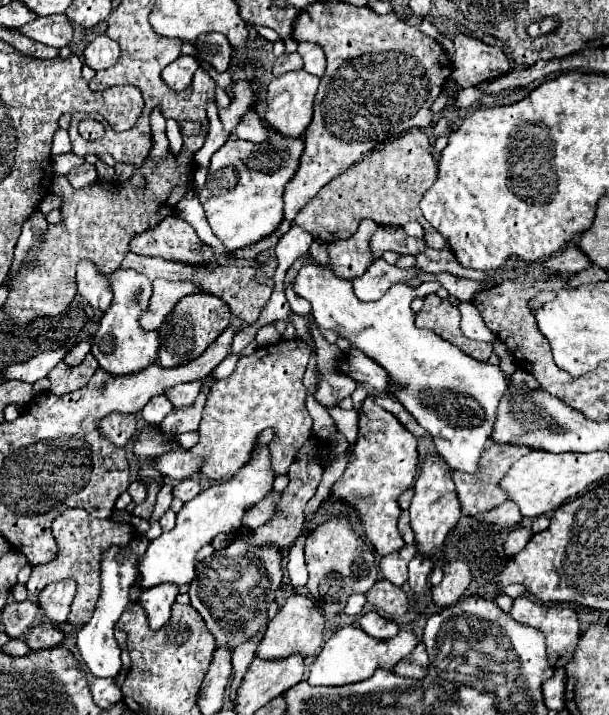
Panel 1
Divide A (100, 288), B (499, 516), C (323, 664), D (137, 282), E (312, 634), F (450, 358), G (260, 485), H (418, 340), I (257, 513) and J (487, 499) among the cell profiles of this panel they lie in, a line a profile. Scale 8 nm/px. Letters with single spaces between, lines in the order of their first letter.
A
B
C
D
E
F H
G
I
J

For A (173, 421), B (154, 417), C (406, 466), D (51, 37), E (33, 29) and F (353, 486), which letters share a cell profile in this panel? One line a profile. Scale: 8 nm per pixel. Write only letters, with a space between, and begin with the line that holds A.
A
B
C F
D E

